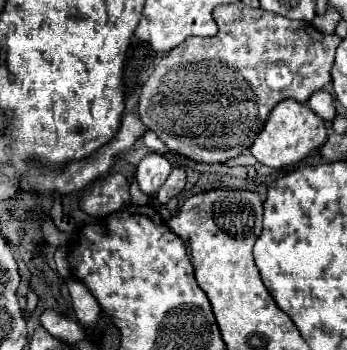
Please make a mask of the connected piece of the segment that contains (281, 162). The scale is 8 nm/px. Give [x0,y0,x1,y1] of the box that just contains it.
[250,100,328,168]

